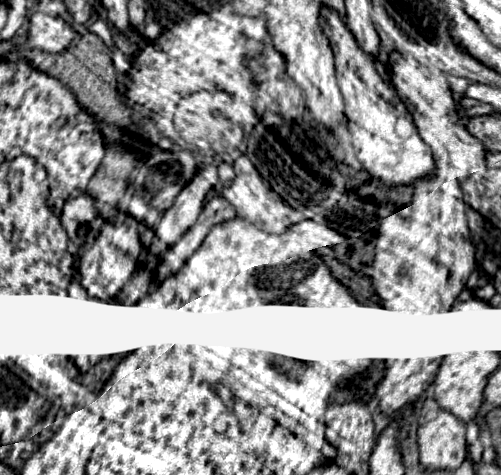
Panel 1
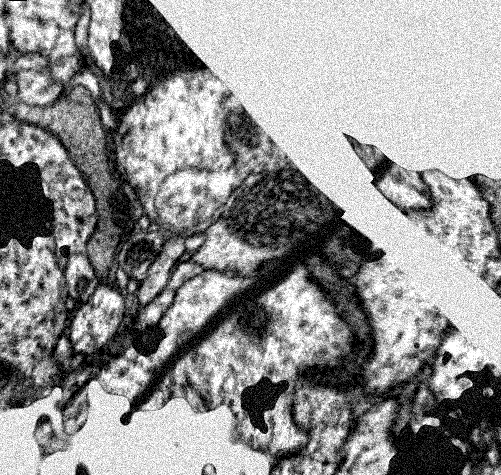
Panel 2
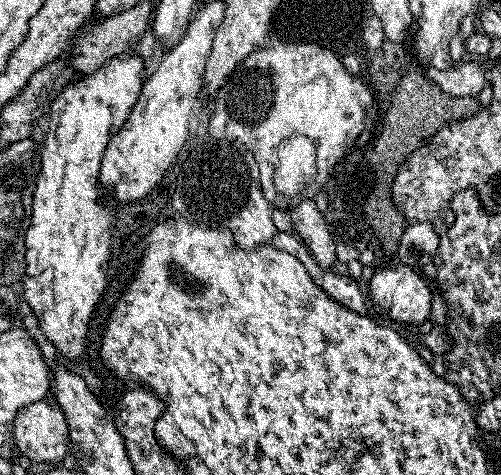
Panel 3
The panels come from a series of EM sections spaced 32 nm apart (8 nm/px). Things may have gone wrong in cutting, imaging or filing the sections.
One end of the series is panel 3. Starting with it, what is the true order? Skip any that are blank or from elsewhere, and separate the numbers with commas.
3, 2, 1

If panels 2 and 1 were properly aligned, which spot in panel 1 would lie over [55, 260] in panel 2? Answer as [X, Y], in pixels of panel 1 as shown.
[49, 208]

